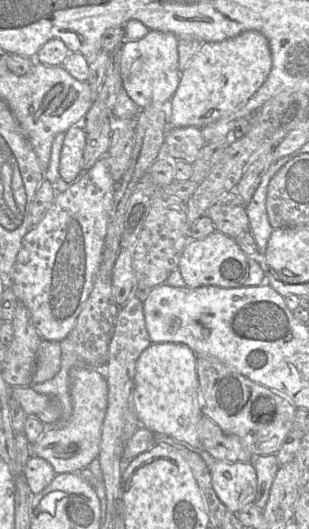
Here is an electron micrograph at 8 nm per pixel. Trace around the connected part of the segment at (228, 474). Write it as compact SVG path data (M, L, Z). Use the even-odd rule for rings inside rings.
M218 460L210 470L216 494L231 512L238 513L245 506L253 505L258 480L252 463Z

